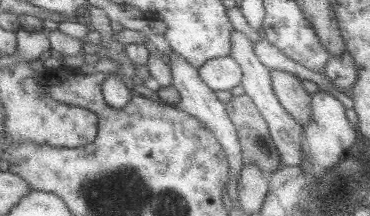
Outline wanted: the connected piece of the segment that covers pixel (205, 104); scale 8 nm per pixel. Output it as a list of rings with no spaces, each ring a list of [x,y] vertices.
[[[176,51],[169,58],[169,67],[171,68],[172,75],[171,86],[179,92],[179,96],[181,97],[181,100],[175,106],[184,112],[190,113],[190,116],[198,118],[205,128],[214,134],[226,153],[231,172],[231,180],[238,180],[244,163],[243,152],[236,128],[229,118],[225,104],[216,97],[216,93],[202,80],[198,68],[192,66],[192,64]]]

